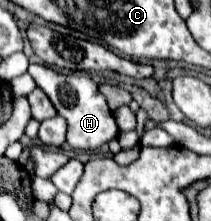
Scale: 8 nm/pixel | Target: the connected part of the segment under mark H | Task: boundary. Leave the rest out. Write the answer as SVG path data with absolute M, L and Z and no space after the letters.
M31 64L29 74L35 80L37 88L41 88L47 94L57 114L67 120L67 144L73 150L95 150L119 136L119 128L115 124L115 118L105 98L101 96L101 92L97 90L97 84L87 74L81 74L81 72L61 74L43 64Z

